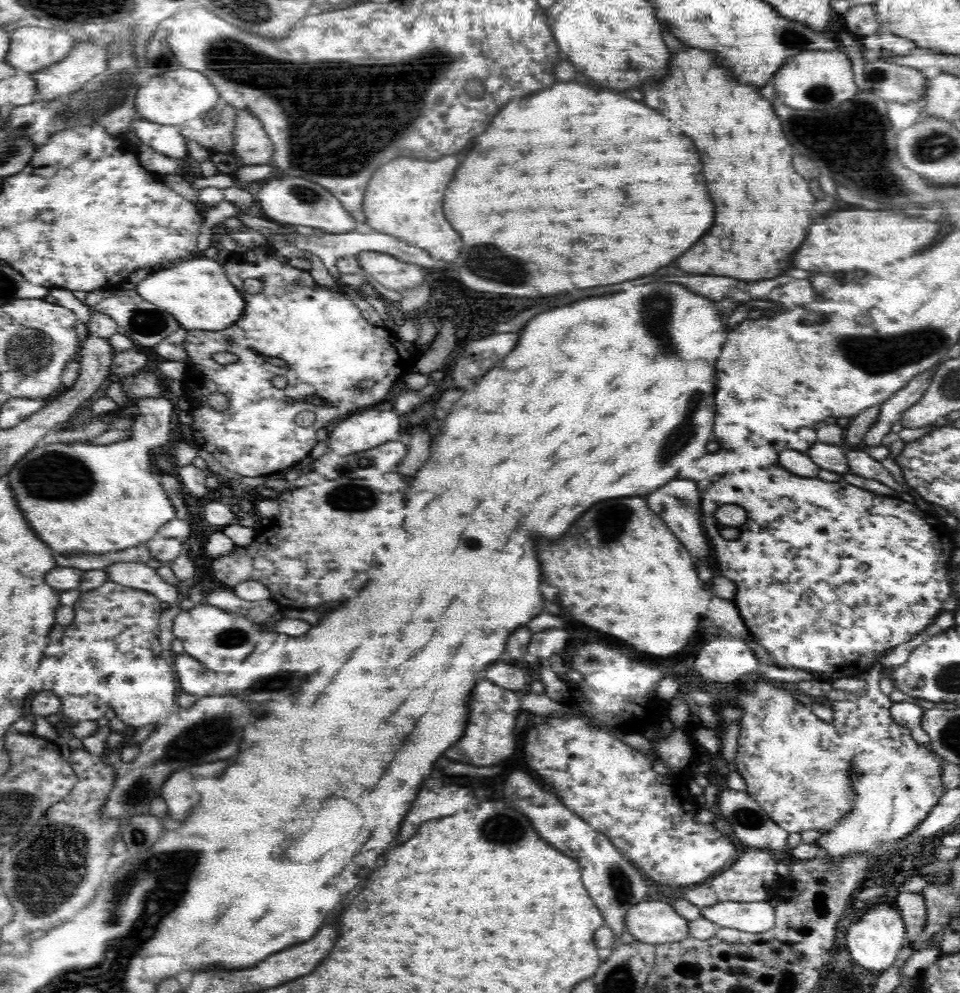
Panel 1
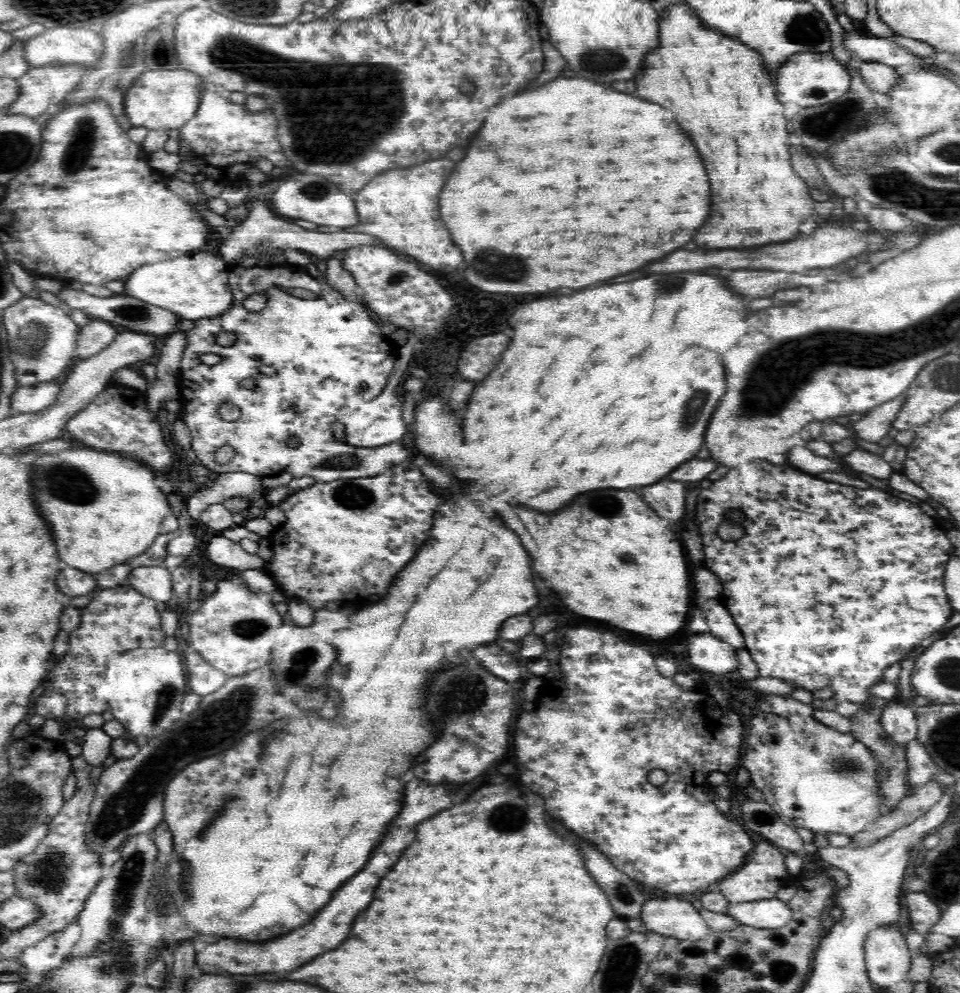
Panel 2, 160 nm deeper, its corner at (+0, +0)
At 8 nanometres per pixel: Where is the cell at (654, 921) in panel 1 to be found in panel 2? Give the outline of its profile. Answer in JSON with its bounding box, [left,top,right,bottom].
[639,898,710,940]

